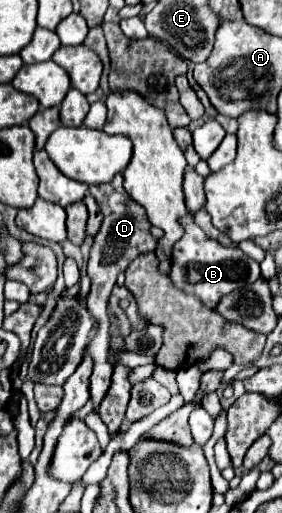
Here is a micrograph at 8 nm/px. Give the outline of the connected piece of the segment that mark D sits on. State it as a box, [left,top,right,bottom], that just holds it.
[88,174,156,412]

